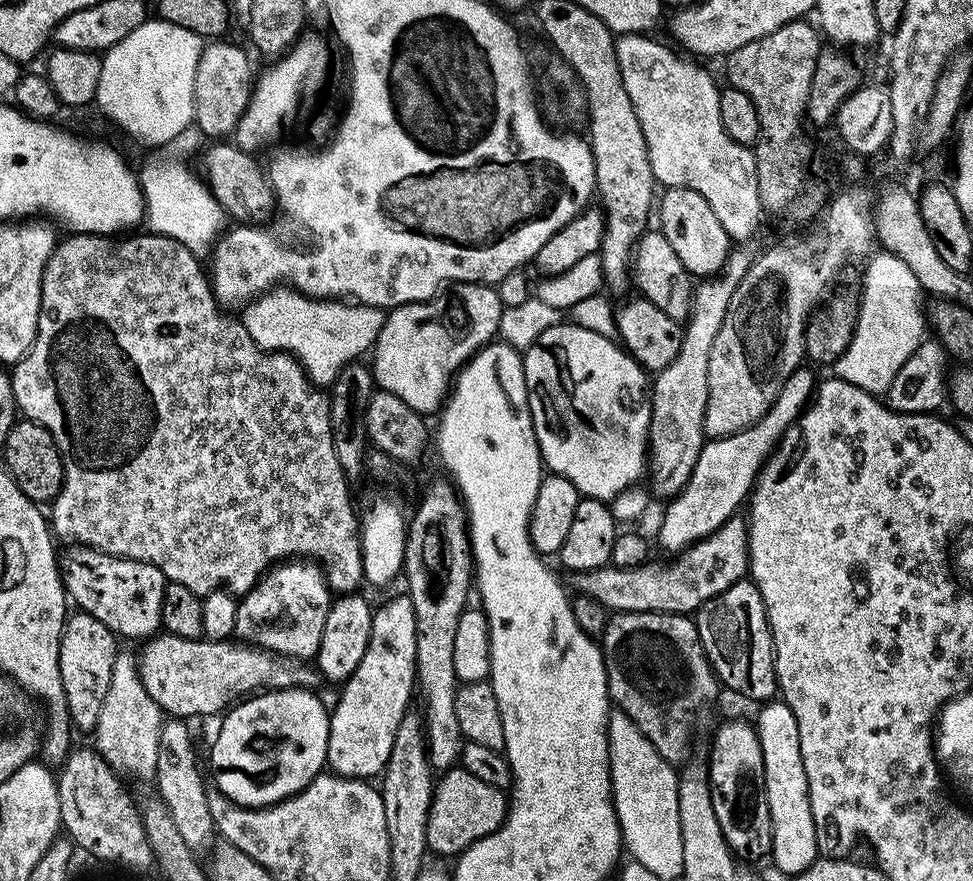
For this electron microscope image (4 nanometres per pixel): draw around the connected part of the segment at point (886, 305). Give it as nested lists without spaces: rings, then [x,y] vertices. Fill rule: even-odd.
[[[880,250],[869,255],[864,266],[864,294],[859,297],[856,328],[845,352],[834,363],[834,370],[839,379],[870,393],[884,394],[894,382],[894,374],[902,370],[906,358],[925,339],[926,312],[922,304],[920,308],[922,289],[918,278],[902,258]]]

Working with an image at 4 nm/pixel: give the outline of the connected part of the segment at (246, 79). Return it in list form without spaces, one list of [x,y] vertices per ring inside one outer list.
[[[216,38],[200,50],[198,70],[194,70],[194,124],[205,137],[228,138],[244,117],[254,87],[252,60],[228,38]]]

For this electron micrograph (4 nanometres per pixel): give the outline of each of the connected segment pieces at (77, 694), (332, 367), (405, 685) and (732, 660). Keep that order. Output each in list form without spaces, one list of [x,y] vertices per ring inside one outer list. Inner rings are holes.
[[[73,611],[64,621],[62,638],[58,646],[58,670],[62,674],[62,690],[66,690],[66,706],[68,719],[73,729],[91,733],[98,722],[98,714],[102,714],[102,702],[106,702],[106,690],[110,690],[110,674],[114,674],[114,658],[118,651],[118,637],[110,631],[98,618],[89,612]]]
[[[277,286],[271,292],[265,292],[243,305],[242,312],[242,322],[257,346],[266,352],[287,352],[295,356],[309,381],[316,386],[331,386],[341,368],[359,361],[363,357],[360,355],[364,351],[365,355],[375,345],[386,315],[383,308],[372,308],[359,302],[341,302],[336,298],[313,298],[291,286]]]
[[[407,594],[392,596],[381,608],[372,613],[370,626],[370,642],[366,646],[366,654],[362,654],[362,662],[358,662],[358,670],[349,680],[344,681],[339,689],[340,697],[336,705],[331,705],[328,725],[328,759],[327,767],[335,775],[349,776],[352,780],[368,780],[372,776],[379,777],[388,764],[390,750],[394,750],[394,734],[404,716],[409,715],[408,703],[414,700],[416,688],[416,631],[414,630],[414,602],[410,602]]]
[[[745,578],[710,598],[694,613],[698,638],[719,683],[748,700],[768,702],[777,695],[776,659],[762,594]]]

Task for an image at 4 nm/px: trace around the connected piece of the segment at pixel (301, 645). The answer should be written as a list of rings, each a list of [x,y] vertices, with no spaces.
[[[296,558],[291,562],[281,562],[268,569],[260,578],[260,583],[243,593],[236,606],[235,635],[245,644],[265,648],[277,656],[286,656],[297,662],[313,659],[322,642],[322,626],[326,626],[326,614],[332,607],[334,596],[328,587],[328,578],[323,568],[315,562],[305,562]]]

